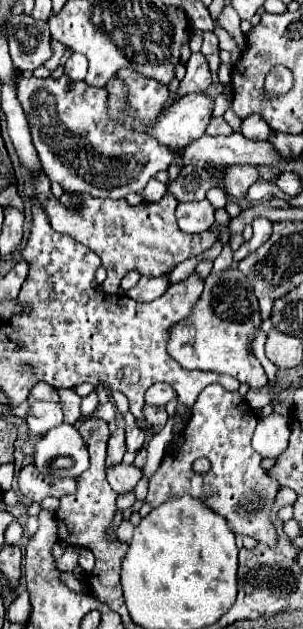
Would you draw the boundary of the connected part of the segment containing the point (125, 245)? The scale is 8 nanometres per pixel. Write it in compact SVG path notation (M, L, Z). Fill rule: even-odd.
M22 166L22 178L24 178L24 192L30 200L38 200L42 204L42 210L50 218L50 224L56 232L70 234L76 242L88 246L92 252L96 252L102 258L102 264L108 272L102 290L108 294L116 294L120 288L120 280L126 272L138 270L144 276L162 276L172 272L172 268L192 256L198 256L206 252L216 236L212 232L202 234L184 234L180 232L174 210L176 200L174 196L166 194L160 202L142 202L140 206L130 206L126 200L102 200L92 196L82 196L84 208L82 214L74 214L70 208L64 208L52 194L50 194L50 180L44 174L44 170L32 172Z

